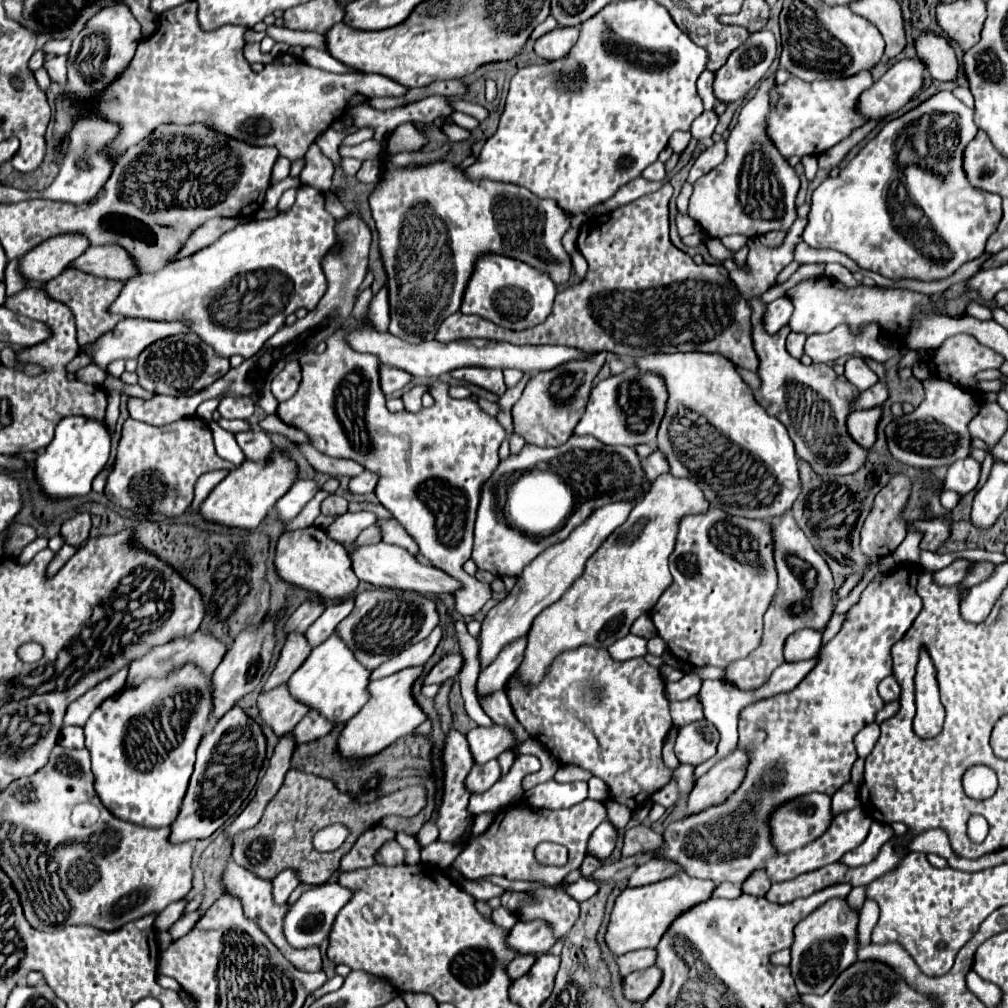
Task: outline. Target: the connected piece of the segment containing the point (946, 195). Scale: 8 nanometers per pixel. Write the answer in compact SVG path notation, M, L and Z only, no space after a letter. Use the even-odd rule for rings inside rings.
M942 90L942 92L936 92L934 96L930 96L926 102L922 102L918 108L902 114L900 118L894 118L894 120L886 122L884 128L876 134L876 138L872 138L872 140L840 170L840 174L838 174L836 180L826 178L826 180L814 190L814 194L812 194L812 204L810 204L810 214L808 214L808 224L806 224L806 230L804 230L804 242L810 244L812 248L832 248L832 250L840 250L840 252L844 252L846 256L850 256L860 268L874 270L874 272L882 274L884 278L900 278L900 276L904 276L904 278L920 278L920 280L946 278L946 276L954 274L964 262L982 256L982 254L984 254L984 244L986 244L988 236L996 230L998 220L1002 218L1002 208L1000 208L1000 196L998 196L998 194L992 194L992 192L982 192L982 190L974 188L974 186L968 182L966 172L964 172L964 166L962 166L966 144L972 142L974 136L976 136L976 132L978 132L978 126L974 124L972 114L974 114L972 108L968 108L964 102L960 102L952 92ZM926 114L952 114L952 120L954 120L954 124L956 124L954 136L950 138L950 134L948 134L946 144L944 144L944 146L940 144L940 148L936 148L938 142L936 142L934 136L932 136L930 140L926 140L926 148L922 148L922 152L920 152L920 146L916 148L916 146L912 146L912 142L910 142L910 146L908 146L908 148L910 148L908 152L910 152L910 154L904 154L904 160L902 160L902 152L904 152L904 150L900 148L900 146L902 146L902 142L900 142L902 130L904 130L906 126L910 126L910 124L916 124L916 122L918 122L922 116L926 116Z

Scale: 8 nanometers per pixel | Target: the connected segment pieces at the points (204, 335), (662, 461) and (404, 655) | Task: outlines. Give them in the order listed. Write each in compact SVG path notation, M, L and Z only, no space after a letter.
M302 184L298 188L294 206L286 214L238 224L230 232L222 234L214 244L198 250L192 256L168 262L156 274L136 274L128 278L108 312L122 314L124 318L146 318L160 322L182 320L194 334L210 344L218 356L240 354L250 358L270 336L280 330L286 316L296 312L296 308L314 310L318 300L324 296L326 278L320 260L336 242L334 224L336 220L324 210L324 196L316 188Z
M656 450L656 452L652 452L648 458L644 458L644 460L642 460L642 468L646 468L646 478L648 478L650 482L654 482L654 478L656 478L656 476L660 476L660 474L668 472L666 458L664 458L658 450Z
M436 626L432 630L432 634L428 638L424 638L422 642L418 644L412 644L408 648L404 648L402 652L398 652L398 656L394 656L392 660L384 662L382 666L374 668L372 674L370 674L370 680L376 680L376 678L382 678L382 676L388 676L388 674L394 674L402 668L412 668L412 666L422 666L434 652L434 648L438 646L442 638L442 628Z

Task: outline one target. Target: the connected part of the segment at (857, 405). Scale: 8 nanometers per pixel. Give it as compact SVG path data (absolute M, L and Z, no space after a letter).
M876 382L872 388L858 394L858 398L850 404L850 410L868 410L880 406L888 398L888 390L884 382Z

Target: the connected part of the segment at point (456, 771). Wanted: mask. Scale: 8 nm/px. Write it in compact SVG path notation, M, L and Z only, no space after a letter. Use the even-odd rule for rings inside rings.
M454 728L450 732L446 732L446 742L442 748L442 766L444 766L444 794L442 794L442 804L438 808L436 826L440 830L440 840L450 842L450 840L456 840L458 836L462 836L462 832L466 830L466 824L470 824L470 820L472 820L472 814L468 812L470 794L464 788L464 778L468 776L470 768L474 766L474 762L470 760L466 736L456 732Z

